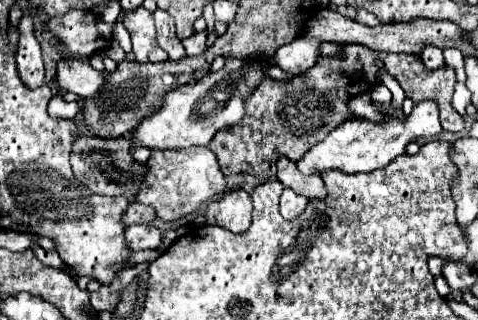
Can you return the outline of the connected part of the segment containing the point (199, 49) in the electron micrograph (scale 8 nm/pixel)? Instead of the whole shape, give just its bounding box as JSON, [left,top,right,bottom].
[183,31,207,55]

